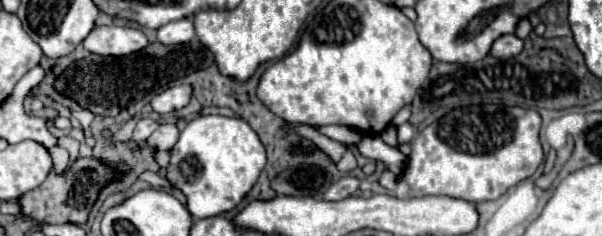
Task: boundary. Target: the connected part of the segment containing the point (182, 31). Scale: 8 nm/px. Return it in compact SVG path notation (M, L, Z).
M192 17L172 21L172 23L158 29L158 41L162 45L182 45L182 43L190 43L192 39L194 39Z

